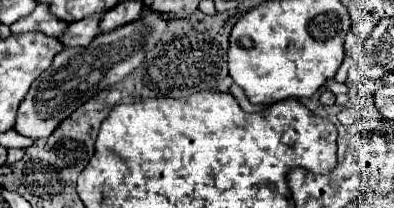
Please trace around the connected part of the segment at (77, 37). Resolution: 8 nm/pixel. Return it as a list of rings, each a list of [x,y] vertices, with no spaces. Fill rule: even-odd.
[[[91,16],[81,22],[69,24],[65,32],[59,36],[59,40],[65,44],[65,48],[89,46],[93,36],[97,36],[97,28],[99,28],[99,16]]]

